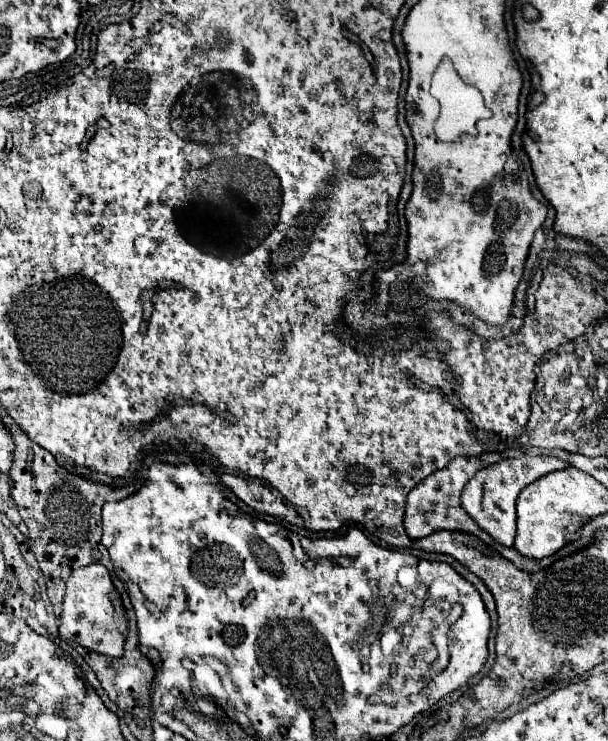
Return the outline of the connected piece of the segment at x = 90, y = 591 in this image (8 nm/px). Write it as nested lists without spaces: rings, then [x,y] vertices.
[[[87,565],[87,567],[75,569],[75,573],[71,573],[71,577],[67,579],[67,593],[65,593],[63,615],[59,625],[61,637],[71,639],[89,651],[95,651],[107,657],[123,657],[125,637],[117,629],[113,619],[115,609],[109,599],[111,589],[113,589],[111,575],[103,565]]]

